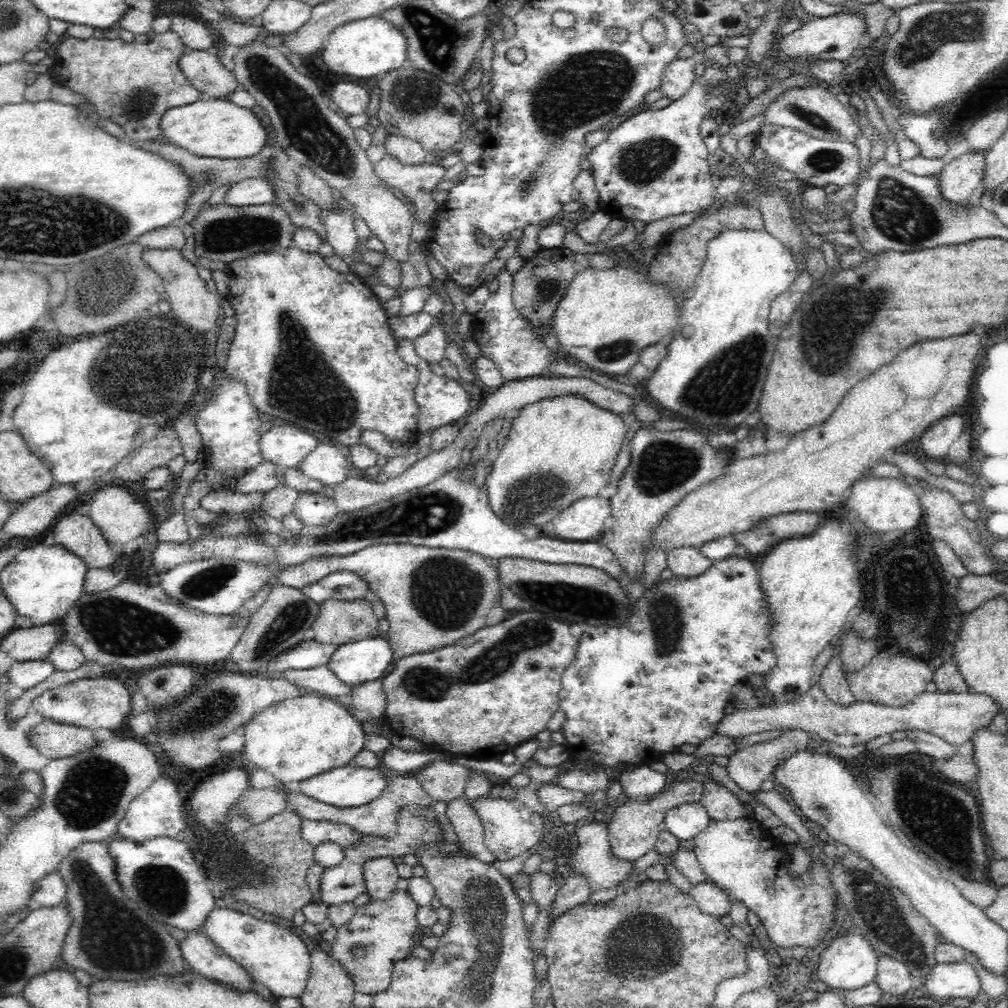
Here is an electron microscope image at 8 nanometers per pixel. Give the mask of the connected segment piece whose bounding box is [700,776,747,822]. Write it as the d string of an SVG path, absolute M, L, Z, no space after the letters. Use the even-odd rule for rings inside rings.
M709 776L709 779L702 784L704 792L700 800L709 820L720 822L720 820L738 820L747 817L743 804L720 783L715 784L716 781L712 777Z

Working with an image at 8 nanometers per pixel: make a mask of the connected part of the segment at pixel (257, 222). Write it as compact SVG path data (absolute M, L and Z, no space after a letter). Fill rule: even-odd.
M206 201L188 226L192 228L195 256L199 259L220 260L228 265L233 260L255 252L280 252L285 249L292 242L297 229L291 222L284 211L273 203L236 207L225 203L212 205Z

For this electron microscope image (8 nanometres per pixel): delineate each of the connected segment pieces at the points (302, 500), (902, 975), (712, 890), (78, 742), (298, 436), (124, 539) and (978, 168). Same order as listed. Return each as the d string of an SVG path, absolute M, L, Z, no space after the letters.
M300 492L293 512L305 526L330 524L340 510L324 493Z
M890 955L879 958L874 981L882 987L884 994L903 995L915 985L908 966Z
M710 880L693 885L689 893L706 914L721 917L730 910L729 894Z
M45 718L29 733L30 744L39 752L56 760L98 748L97 732L78 725L56 723Z
M274 425L262 434L260 449L264 461L276 463L282 470L298 467L321 444L313 434L292 425Z
M110 486L104 490L89 492L86 501L90 507L89 518L100 529L108 545L112 546L115 551L138 536L142 536L150 524L150 517L148 517L150 514L146 512L140 501L135 501L134 497L124 488Z
M966 152L954 158L938 176L938 190L950 205L964 209L983 177L984 153Z

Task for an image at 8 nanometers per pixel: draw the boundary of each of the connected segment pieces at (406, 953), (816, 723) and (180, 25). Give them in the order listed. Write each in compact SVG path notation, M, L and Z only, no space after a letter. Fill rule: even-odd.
M396 889L390 900L372 900L365 907L356 909L348 924L337 929L337 938L332 944L332 957L337 960L351 978L355 991L374 996L377 992L388 988L394 966L402 959L411 958L410 946L412 934L417 925L415 910L417 904L407 892ZM352 944L362 944L368 948L364 960L356 962L348 956L348 948Z
M813 684L811 692L800 701L778 704L778 706L760 706L757 709L734 709L726 713L716 725L715 734L726 738L738 738L749 734L758 734L776 728L804 729L818 734L824 740L840 746L866 744L872 738L897 731L924 731L932 733L951 745L959 747L991 721L1000 712L997 704L988 696L968 693L922 692L904 706L886 706L870 701L854 701L840 705L829 700L819 684Z
M176 16L171 20L169 28L182 39L184 52L204 49L213 51L212 37L201 23L184 16Z

